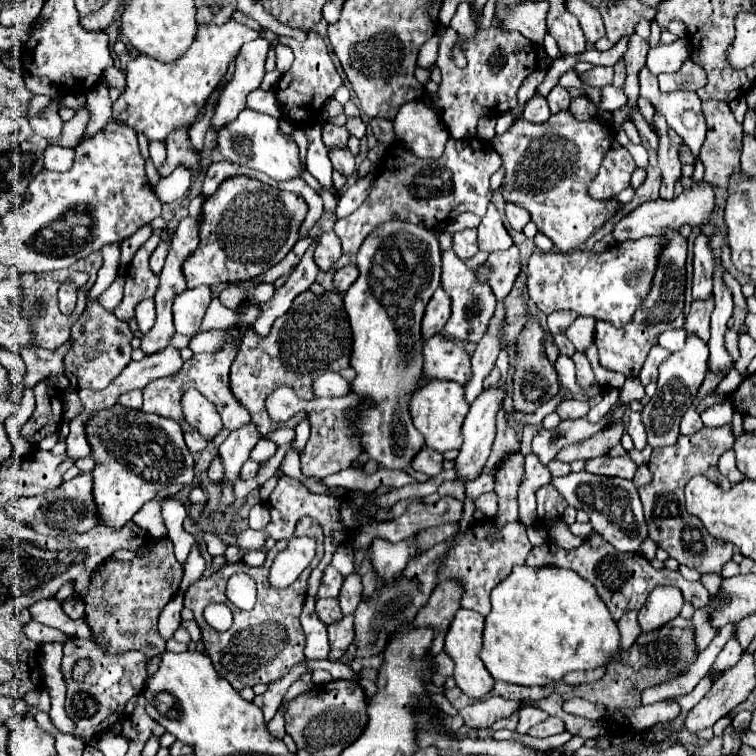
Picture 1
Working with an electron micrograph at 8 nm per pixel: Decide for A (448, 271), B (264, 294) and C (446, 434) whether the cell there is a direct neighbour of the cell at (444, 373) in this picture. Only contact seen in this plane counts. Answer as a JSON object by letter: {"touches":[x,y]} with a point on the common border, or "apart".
{"A":{"touches":[449,336]},"B":"apart","C":{"touches":[447,380]}}

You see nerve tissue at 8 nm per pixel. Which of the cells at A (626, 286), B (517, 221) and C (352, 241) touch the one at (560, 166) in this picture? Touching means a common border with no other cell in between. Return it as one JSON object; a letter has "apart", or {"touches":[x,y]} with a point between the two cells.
{"A":{"touches":[568,252]},"B":{"touches":[521,207]},"C":{"touches":[497,153]}}

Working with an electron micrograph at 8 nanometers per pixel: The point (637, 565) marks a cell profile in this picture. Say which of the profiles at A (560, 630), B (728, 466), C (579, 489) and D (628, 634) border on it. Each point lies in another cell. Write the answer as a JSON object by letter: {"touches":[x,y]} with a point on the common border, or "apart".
{"A":{"touches":[583,579]},"B":"apart","C":{"touches":[615,547]},"D":{"touches":[627,611]}}

